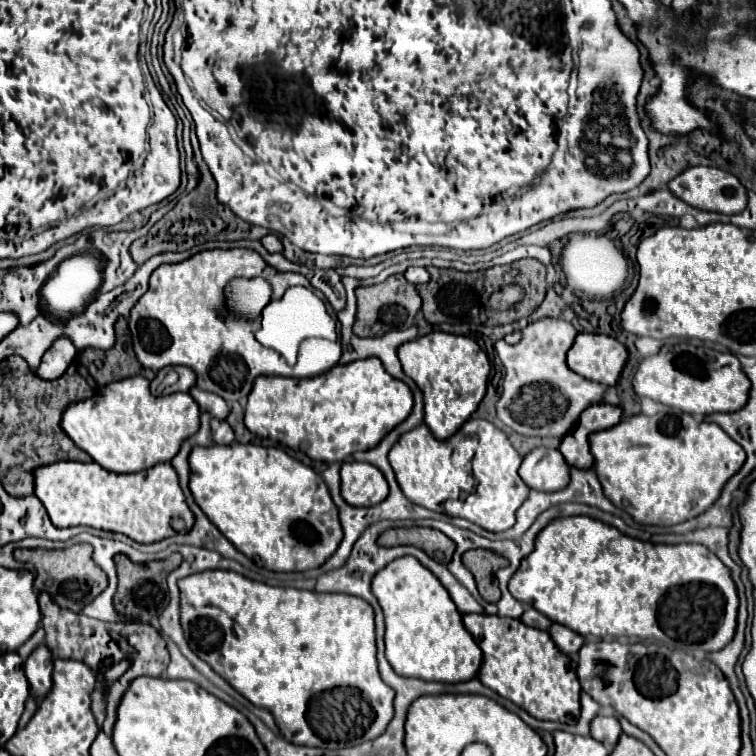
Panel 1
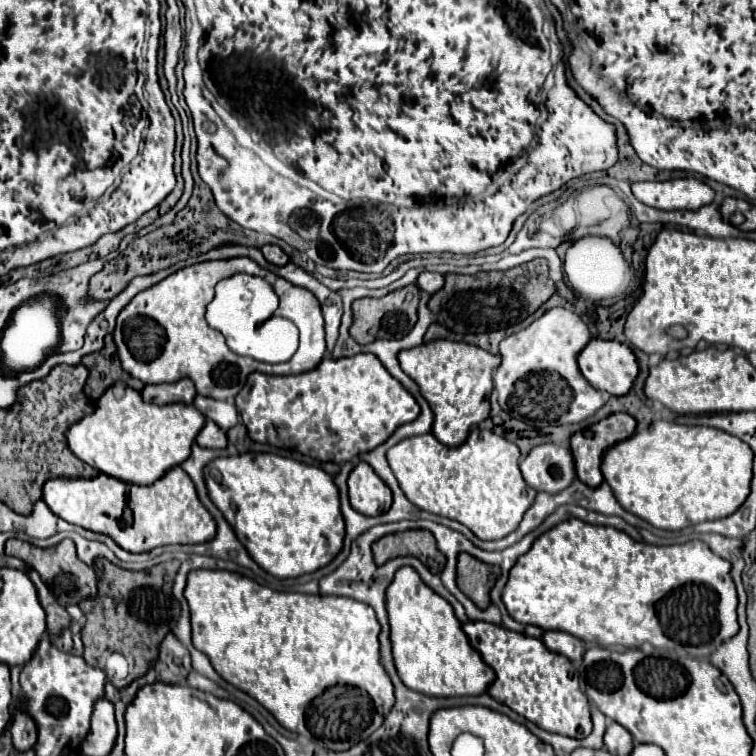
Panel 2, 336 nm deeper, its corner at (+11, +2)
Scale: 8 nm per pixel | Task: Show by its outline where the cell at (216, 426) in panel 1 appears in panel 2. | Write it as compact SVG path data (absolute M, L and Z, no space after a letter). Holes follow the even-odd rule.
M207 421L205 427L199 431L197 435L197 445L201 447L211 447L211 449L219 449L219 447L225 447L227 445L227 435L225 431L221 431L217 427L217 423L213 421Z

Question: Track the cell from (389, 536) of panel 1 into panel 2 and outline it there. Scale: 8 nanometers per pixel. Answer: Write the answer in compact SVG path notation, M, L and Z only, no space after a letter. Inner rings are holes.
M425 529L391 533L373 543L373 557L377 565L399 555L417 557L431 573L441 573L445 565L445 555L437 549L435 537Z

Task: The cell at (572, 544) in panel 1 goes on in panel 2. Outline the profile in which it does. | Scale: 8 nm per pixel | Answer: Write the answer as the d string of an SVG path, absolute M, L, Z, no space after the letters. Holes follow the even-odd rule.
M567 519L559 525L555 525L553 529L545 531L543 535L539 535L533 543L533 547L521 555L515 563L515 567L511 569L509 581L501 593L501 599L509 611L509 615L523 623L523 625L537 625L541 629L557 629L557 631L567 631L575 637L579 637L584 642L585 647L625 647L627 649L667 649L667 651L677 651L677 655L683 657L709 657L725 639L733 637L739 631L739 623L737 623L737 591L735 591L735 583L731 579L731 565L721 559L719 555L715 555L705 543L701 541L687 541L683 545L649 545L643 541L633 541L627 533L615 529L615 527L601 527L601 525L591 525L585 523L581 519Z

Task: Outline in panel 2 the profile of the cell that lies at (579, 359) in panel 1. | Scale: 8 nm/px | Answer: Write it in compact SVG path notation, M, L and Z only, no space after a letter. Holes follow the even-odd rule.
M599 337L587 343L577 363L595 389L611 395L625 395L639 373L637 359L627 345Z

